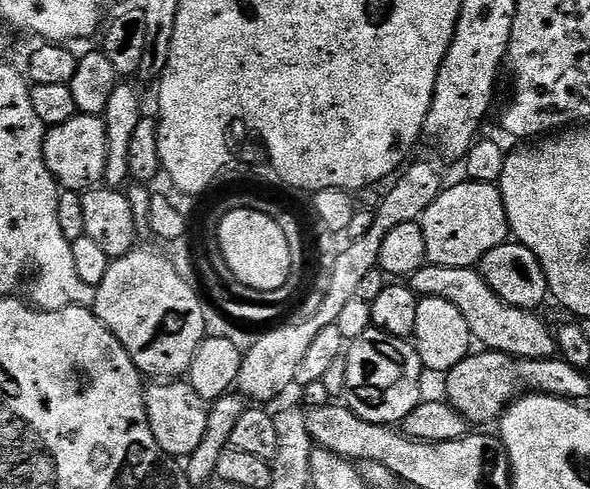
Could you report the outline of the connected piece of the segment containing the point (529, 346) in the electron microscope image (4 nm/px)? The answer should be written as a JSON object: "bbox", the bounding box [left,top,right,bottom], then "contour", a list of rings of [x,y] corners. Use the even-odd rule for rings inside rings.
{"bbox":[410,263,557,360],"contour":[[[425,263],[410,277],[410,287],[417,297],[446,298],[451,302],[466,318],[473,341],[481,349],[501,352],[514,360],[551,360],[557,355],[553,329],[548,329],[535,311],[502,302],[476,268]]]}

